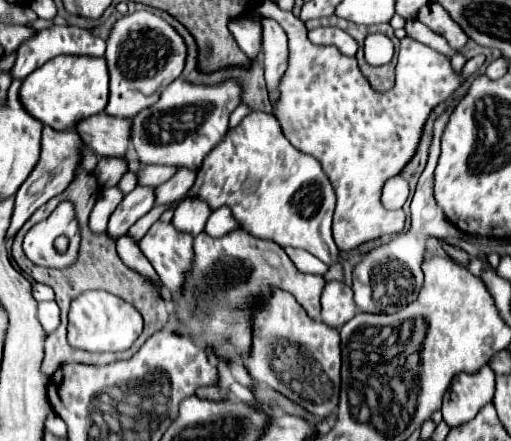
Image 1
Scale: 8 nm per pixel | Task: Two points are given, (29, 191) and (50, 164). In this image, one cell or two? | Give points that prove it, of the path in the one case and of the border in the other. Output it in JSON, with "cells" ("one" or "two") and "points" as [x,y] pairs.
{"cells":"one","points":[[38,185]]}

